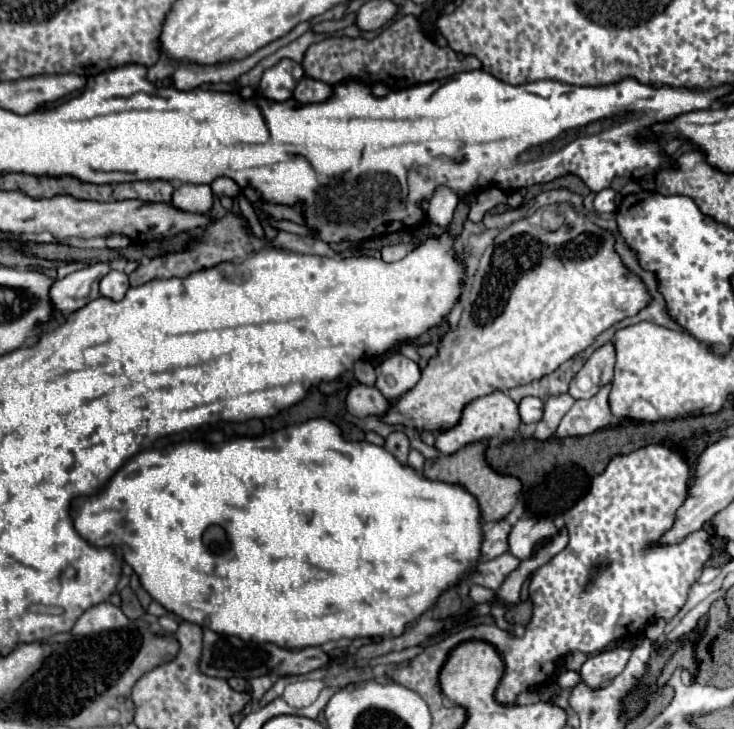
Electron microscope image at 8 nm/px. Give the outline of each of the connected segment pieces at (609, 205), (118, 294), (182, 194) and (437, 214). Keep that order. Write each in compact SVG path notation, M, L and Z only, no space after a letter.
M612 188L600 190L600 192L596 194L596 198L594 198L594 210L600 212L600 214L602 214L602 212L614 212L614 210L616 210L614 200L616 200L616 192L614 192Z
M110 270L102 280L100 280L100 296L110 298L114 302L122 300L124 294L128 292L128 276L118 270Z
M182 184L172 194L172 206L192 214L208 214L214 204L214 194L208 184Z
M446 186L438 188L434 198L430 200L430 206L426 212L429 222L448 226L452 220L452 214L459 203L459 196Z

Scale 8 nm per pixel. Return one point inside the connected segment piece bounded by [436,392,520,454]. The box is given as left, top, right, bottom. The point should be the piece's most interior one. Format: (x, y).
(494, 416)

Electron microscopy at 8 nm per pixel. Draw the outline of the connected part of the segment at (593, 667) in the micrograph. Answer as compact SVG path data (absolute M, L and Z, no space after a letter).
M628 648L604 650L594 656L588 656L588 660L580 668L580 678L588 686L600 686L602 682L618 676L624 670L628 656L630 656Z

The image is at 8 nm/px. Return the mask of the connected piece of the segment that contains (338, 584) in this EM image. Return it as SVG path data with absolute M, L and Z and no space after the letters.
M316 418L298 426L278 430L262 438L238 438L222 444L216 450L196 442L180 442L168 450L142 450L132 456L96 494L74 498L70 506L76 532L96 548L116 548L122 560L138 574L142 588L162 604L168 612L174 612L182 620L200 624L220 634L232 634L250 642L272 642L280 648L308 648L322 646L324 642L338 638L364 638L364 636L400 636L408 622L434 606L436 598L454 582L458 582L466 570L472 568L472 560L480 556L482 524L478 502L462 486L430 482L416 474L410 466L400 466L398 460L382 446L370 442L346 442L340 436L338 426L330 420Z

